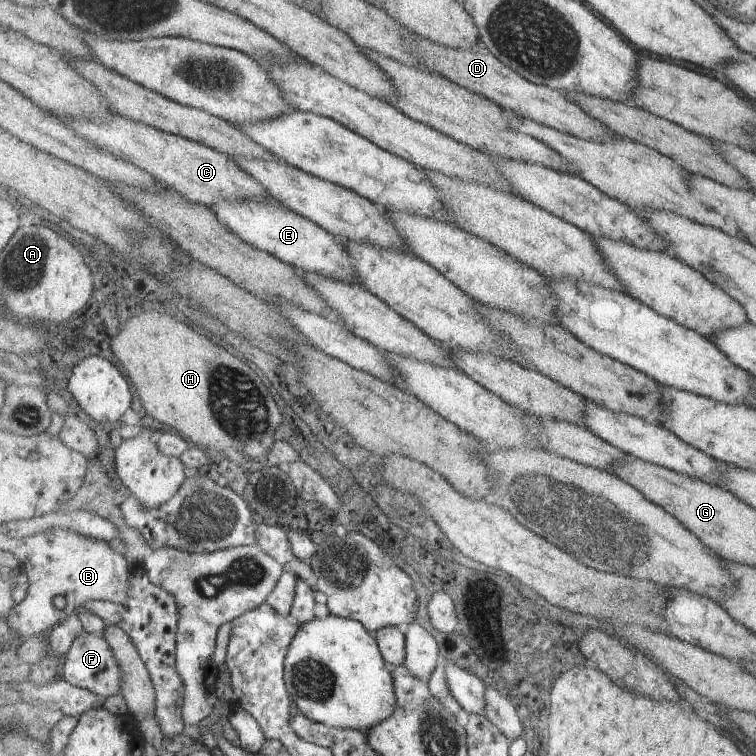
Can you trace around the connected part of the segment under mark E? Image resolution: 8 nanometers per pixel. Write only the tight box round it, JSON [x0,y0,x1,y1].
[211,200,362,286]

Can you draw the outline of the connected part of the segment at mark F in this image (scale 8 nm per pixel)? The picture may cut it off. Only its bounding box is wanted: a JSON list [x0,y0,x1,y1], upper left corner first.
[62,630,123,698]

